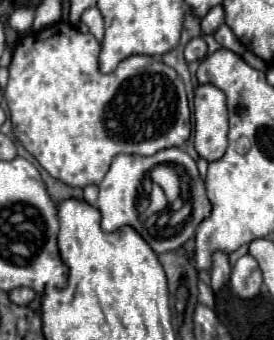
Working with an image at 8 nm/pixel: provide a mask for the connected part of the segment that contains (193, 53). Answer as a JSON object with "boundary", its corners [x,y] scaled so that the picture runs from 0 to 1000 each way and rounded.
{"boundary":[[[712,109],[675,132],[675,179],[682,185],[741,174],[748,156],[755,156],[755,126],[741,121],[741,109]]]}

